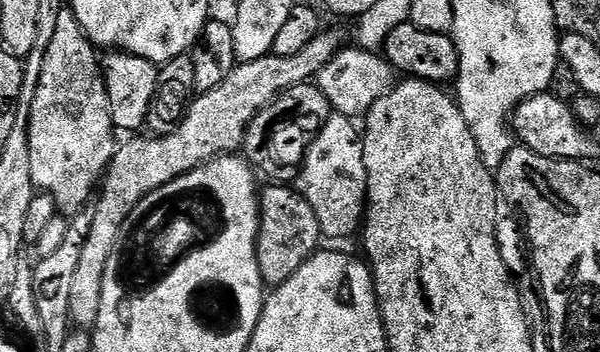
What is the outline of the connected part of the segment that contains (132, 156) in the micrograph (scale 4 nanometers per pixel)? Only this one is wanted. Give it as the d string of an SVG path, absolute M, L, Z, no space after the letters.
M328 30L317 34L315 40L311 40L311 44L307 44L307 48L303 48L303 52L295 52L295 56L287 56L286 58L270 56L234 65L227 80L223 80L223 84L198 93L190 101L189 108L185 111L184 118L178 122L175 132L160 136L144 136L145 138L133 136L130 137L133 138L130 142L123 143L114 154L112 151L107 162L104 179L99 186L99 197L96 199L96 202L98 201L97 207L95 207L95 202L91 210L93 219L89 235L83 244L83 256L79 260L79 265L75 267L75 276L71 279L69 320L74 327L91 328L97 322L99 300L103 296L103 272L107 268L107 256L111 256L113 249L119 245L119 239L122 237L121 225L125 223L127 216L131 216L135 204L139 204L139 200L143 200L151 192L171 184L171 180L199 168L204 162L211 162L215 158L229 156L240 151L245 141L245 130L249 127L253 117L264 106L270 106L284 90L316 79L317 73L336 56L338 50L342 49L343 42L341 42L340 36L335 31Z

